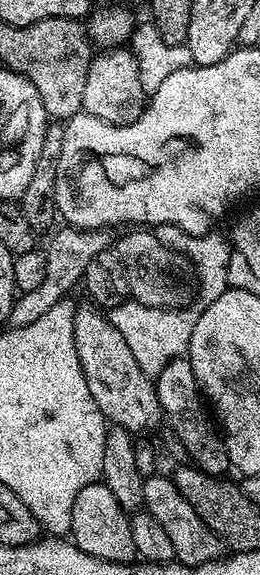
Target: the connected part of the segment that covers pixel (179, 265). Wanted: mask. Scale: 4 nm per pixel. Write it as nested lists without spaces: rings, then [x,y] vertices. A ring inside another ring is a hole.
[[[126,230],[122,237],[117,237],[116,251],[124,266],[124,274],[128,278],[130,296],[144,306],[153,308],[180,308],[187,303],[190,287],[195,287],[196,280],[192,275],[192,265],[182,253],[172,250],[160,238],[156,238],[150,230]]]

